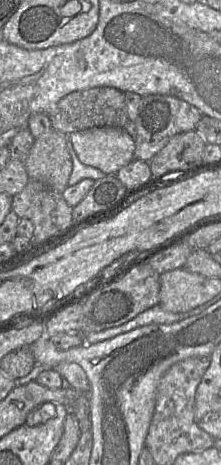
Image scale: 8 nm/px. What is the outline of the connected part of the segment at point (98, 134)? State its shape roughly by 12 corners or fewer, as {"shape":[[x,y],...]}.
{"shape":[[119,127],[68,135],[84,165],[116,175],[134,158]]}

